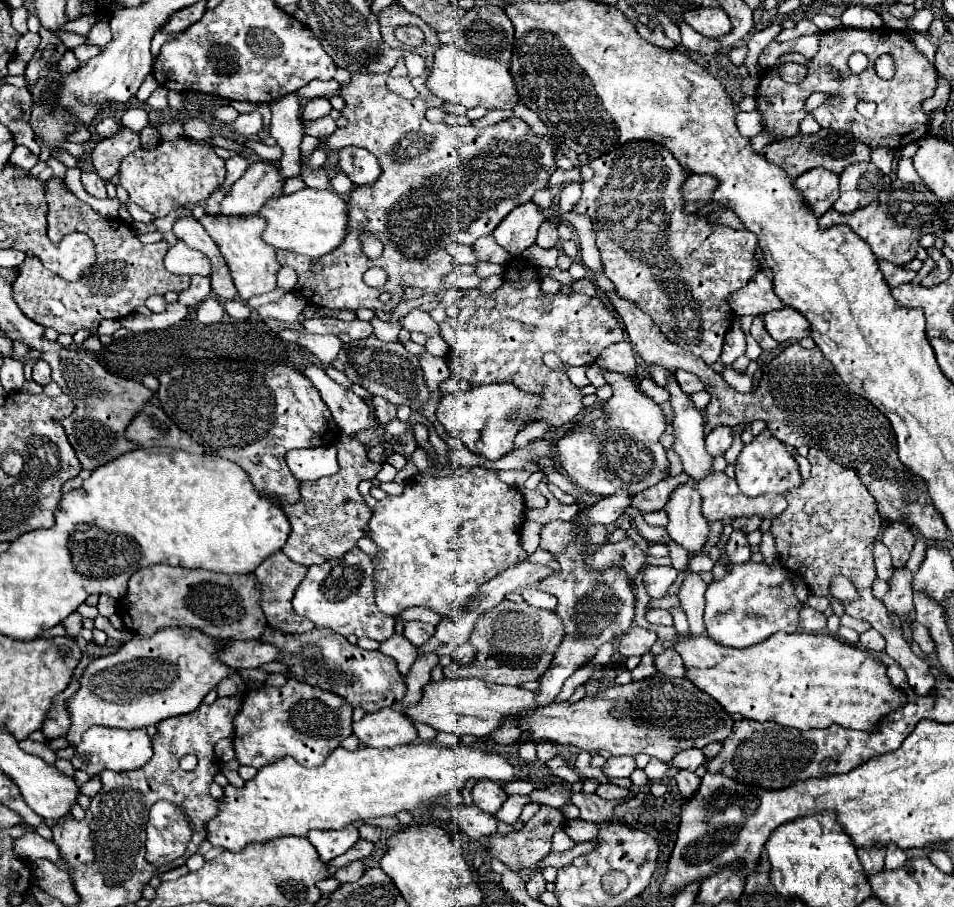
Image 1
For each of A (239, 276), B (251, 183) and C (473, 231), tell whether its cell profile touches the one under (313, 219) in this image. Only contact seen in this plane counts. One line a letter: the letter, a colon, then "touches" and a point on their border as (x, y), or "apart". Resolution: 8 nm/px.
A: touches (264, 231)
B: touches (264, 203)
C: touches (326, 254)

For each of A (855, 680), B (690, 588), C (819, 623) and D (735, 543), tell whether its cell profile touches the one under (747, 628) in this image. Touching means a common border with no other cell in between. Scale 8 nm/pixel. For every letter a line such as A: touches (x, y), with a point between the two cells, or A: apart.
A: touches (749, 645)
B: touches (704, 608)
C: touches (798, 617)
D: touches (742, 563)

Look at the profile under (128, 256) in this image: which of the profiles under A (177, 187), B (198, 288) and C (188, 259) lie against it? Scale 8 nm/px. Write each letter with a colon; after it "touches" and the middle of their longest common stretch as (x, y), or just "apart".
A: apart
B: touches (187, 287)
C: touches (170, 271)

